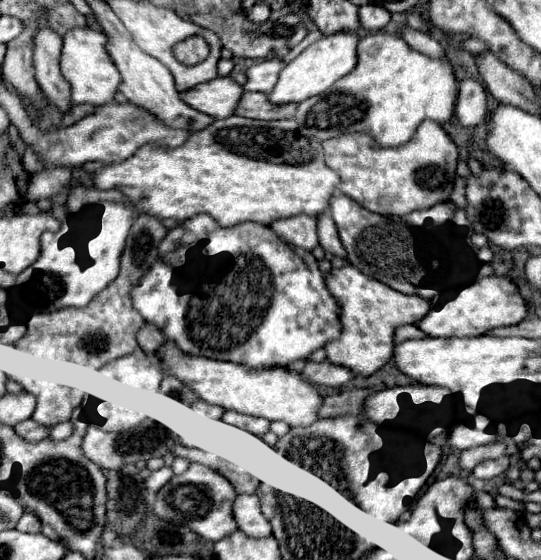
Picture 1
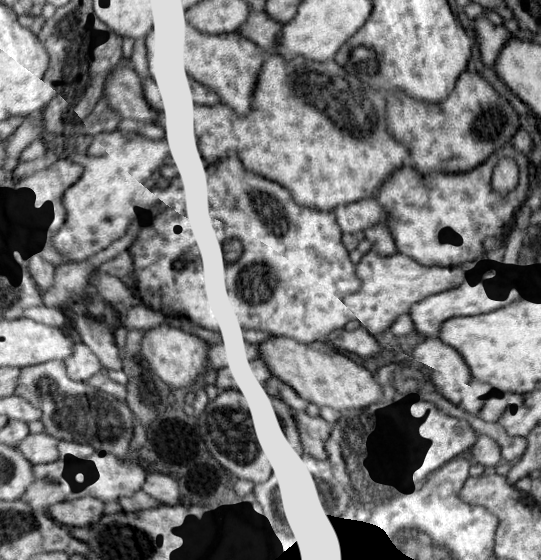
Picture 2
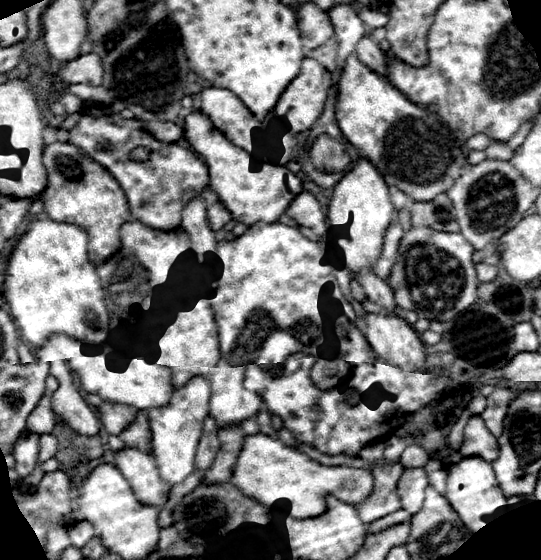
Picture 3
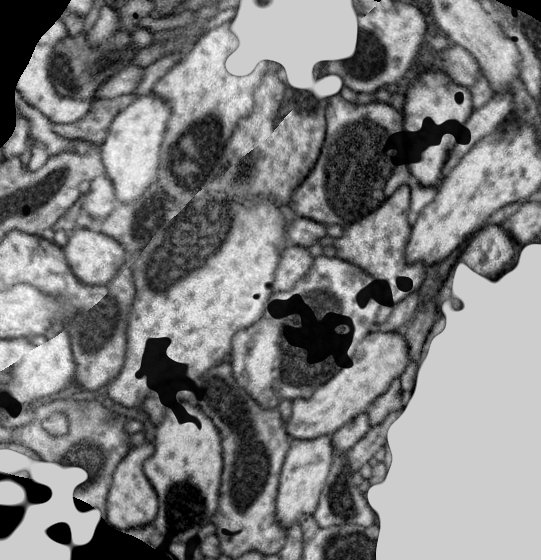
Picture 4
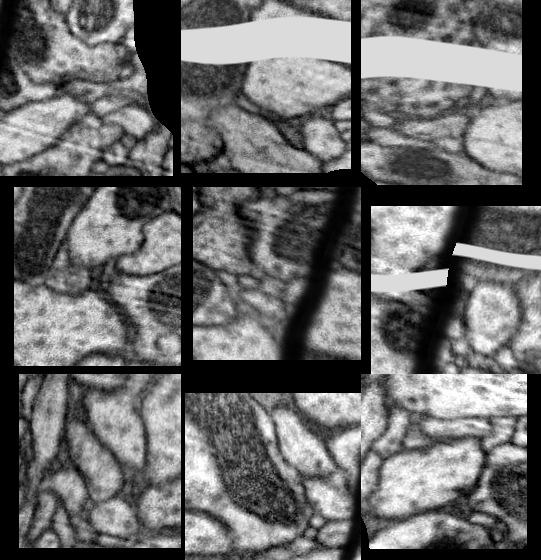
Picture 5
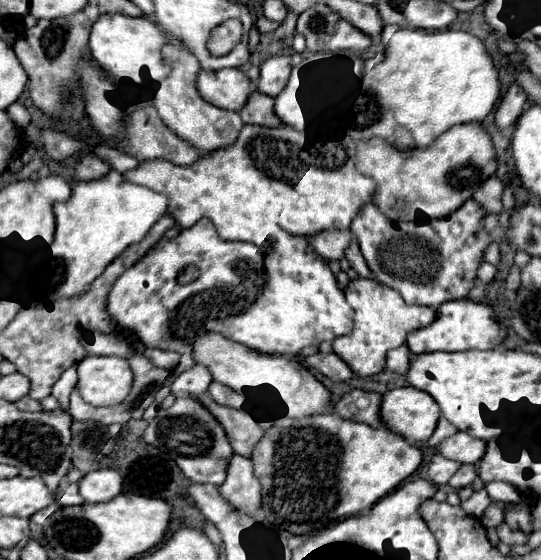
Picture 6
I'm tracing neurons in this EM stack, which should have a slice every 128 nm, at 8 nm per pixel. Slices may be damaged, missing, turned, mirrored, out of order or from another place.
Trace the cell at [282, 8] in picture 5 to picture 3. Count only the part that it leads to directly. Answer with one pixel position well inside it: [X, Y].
[127, 526]

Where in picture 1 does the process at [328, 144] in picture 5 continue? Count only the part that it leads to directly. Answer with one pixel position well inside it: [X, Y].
[47, 45]

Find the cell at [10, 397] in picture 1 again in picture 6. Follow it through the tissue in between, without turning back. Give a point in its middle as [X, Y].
[9, 388]

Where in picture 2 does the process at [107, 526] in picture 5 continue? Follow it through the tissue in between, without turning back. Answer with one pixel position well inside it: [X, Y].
[518, 420]

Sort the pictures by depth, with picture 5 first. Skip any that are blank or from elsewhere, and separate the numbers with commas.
5, 4, 1, 6, 2, 3

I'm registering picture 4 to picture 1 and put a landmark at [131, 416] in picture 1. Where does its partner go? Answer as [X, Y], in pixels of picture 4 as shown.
[320, 464]

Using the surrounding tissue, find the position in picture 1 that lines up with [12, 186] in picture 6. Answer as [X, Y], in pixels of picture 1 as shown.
[0, 218]

